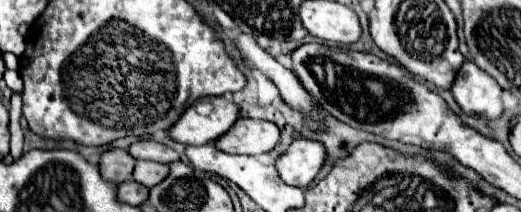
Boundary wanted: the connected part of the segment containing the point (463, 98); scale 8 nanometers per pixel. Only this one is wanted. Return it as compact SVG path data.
M473 61L463 63L451 93L467 115L479 117L483 121L499 119L503 115L503 89Z

